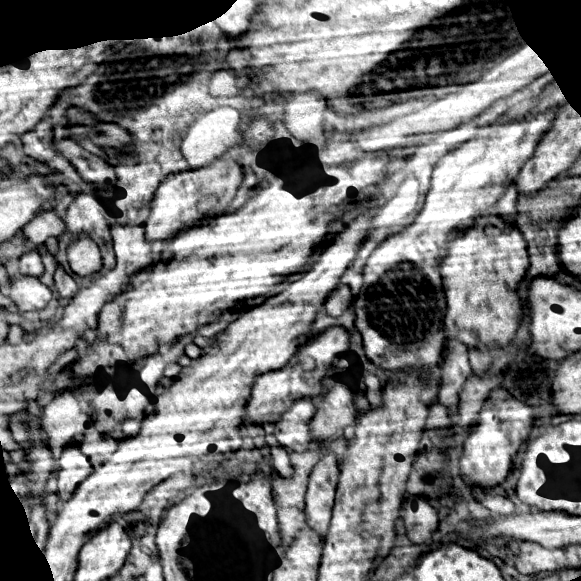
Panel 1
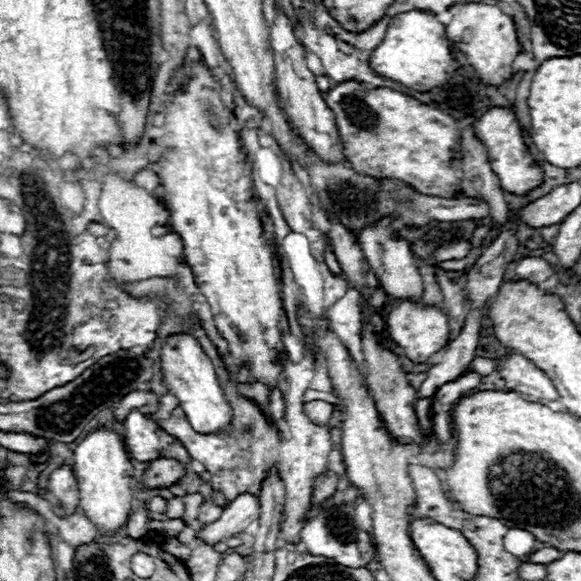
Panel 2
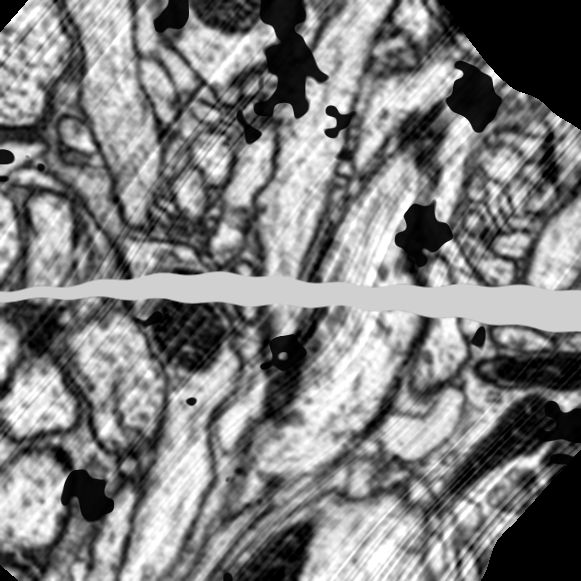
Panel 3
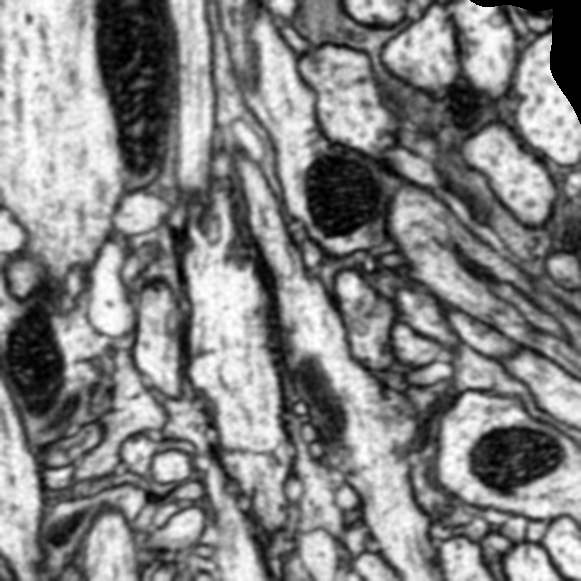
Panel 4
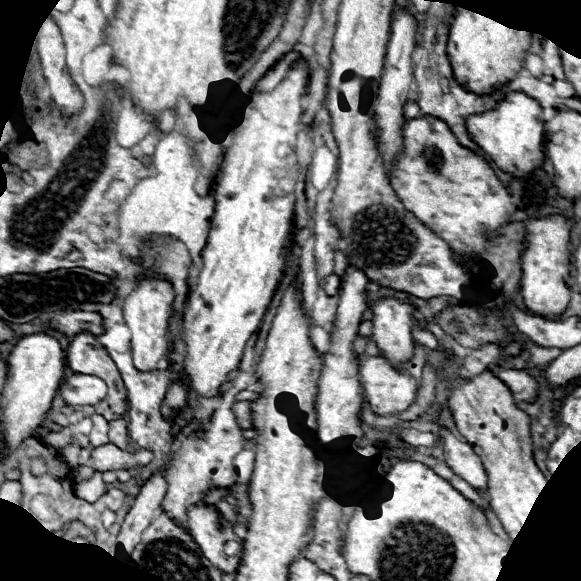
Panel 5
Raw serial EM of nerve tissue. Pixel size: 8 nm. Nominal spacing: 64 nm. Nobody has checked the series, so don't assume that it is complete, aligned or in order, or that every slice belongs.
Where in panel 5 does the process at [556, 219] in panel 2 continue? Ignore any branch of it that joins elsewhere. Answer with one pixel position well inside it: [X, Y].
[545, 333]

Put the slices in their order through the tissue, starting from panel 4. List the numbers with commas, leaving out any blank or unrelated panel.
4, 1, 3, 5, 2

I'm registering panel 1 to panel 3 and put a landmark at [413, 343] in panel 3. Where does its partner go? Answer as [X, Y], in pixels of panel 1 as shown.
[206, 227]

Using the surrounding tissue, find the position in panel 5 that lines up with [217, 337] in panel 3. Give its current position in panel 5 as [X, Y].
[349, 239]

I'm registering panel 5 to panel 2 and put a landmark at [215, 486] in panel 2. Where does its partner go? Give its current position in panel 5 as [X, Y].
[130, 422]

